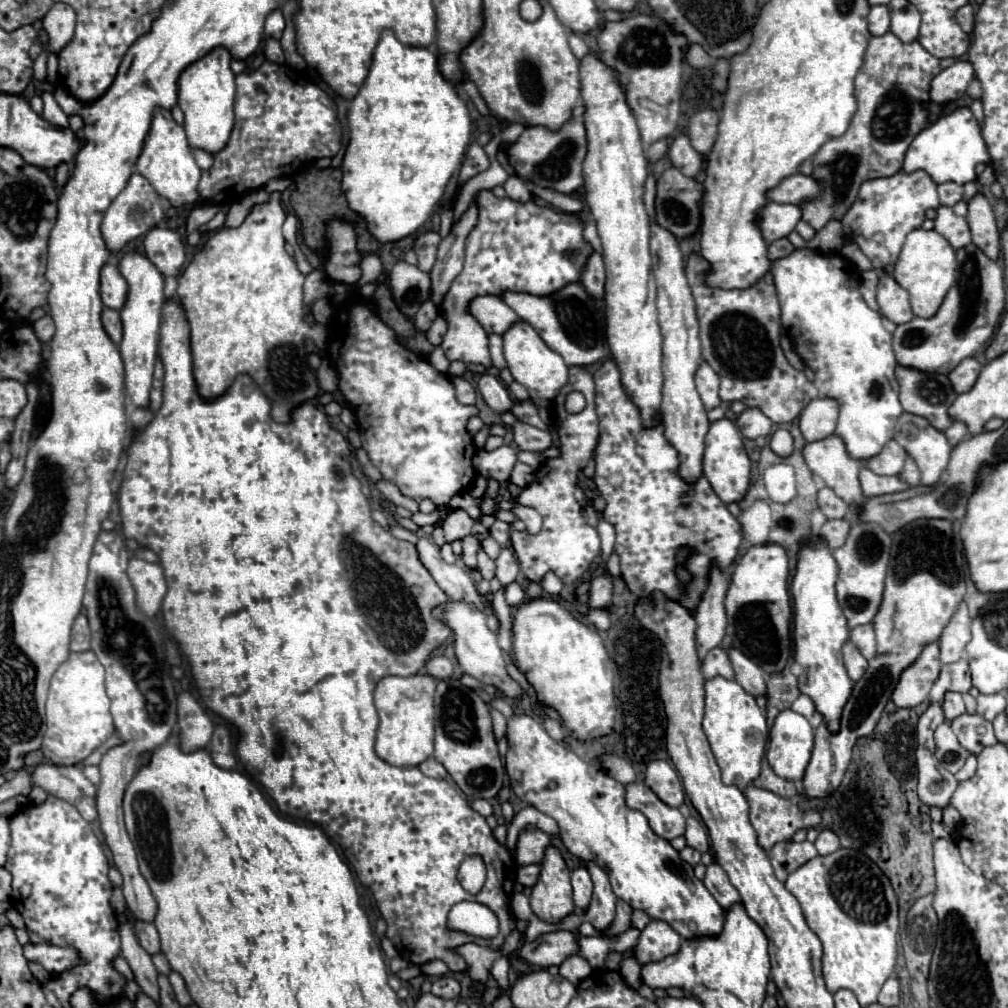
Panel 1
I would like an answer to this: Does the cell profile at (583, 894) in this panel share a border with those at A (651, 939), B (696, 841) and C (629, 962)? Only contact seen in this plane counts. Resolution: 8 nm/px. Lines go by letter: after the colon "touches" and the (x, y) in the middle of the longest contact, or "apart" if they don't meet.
A: apart
B: apart
C: apart

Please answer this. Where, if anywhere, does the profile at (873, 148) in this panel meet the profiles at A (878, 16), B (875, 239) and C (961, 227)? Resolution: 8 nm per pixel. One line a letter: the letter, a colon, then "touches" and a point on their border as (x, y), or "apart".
A: touches (880, 35)
B: touches (862, 184)
C: apart

